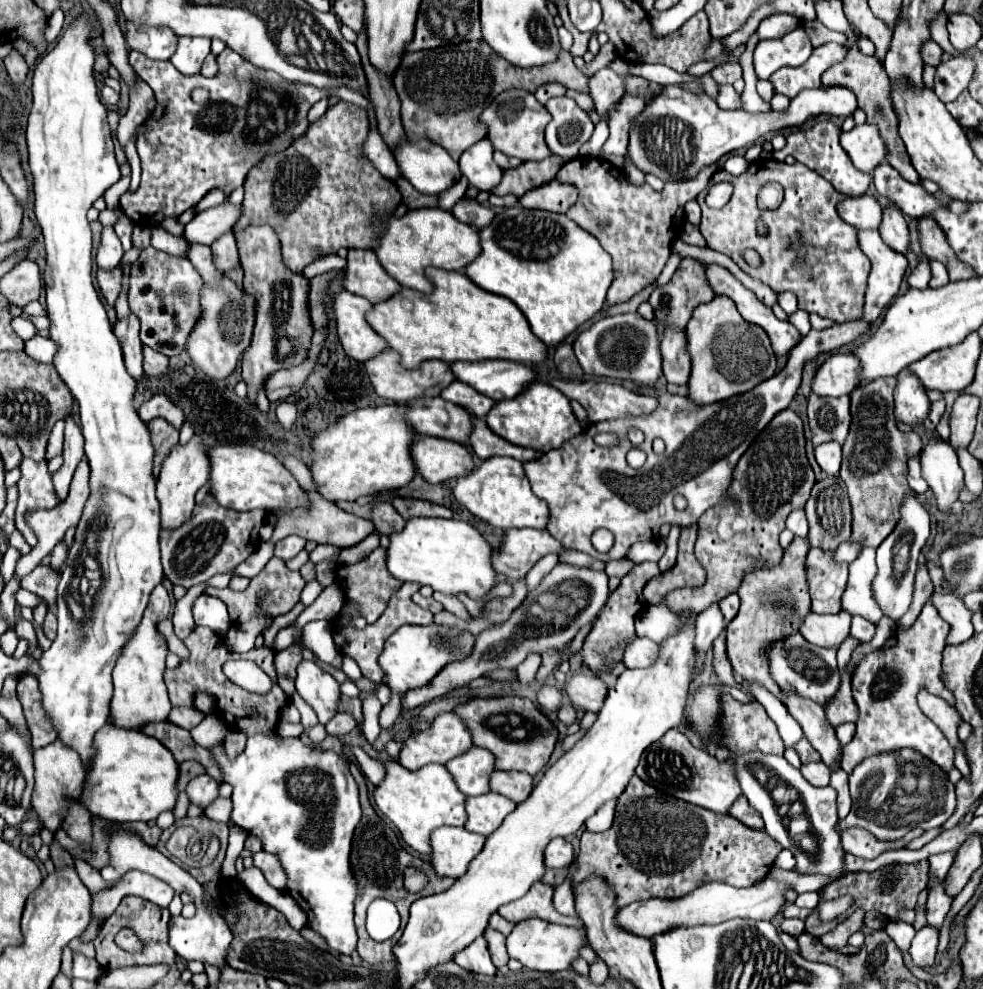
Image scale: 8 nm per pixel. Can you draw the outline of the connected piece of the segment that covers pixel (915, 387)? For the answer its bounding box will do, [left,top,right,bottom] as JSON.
[895,369,931,427]

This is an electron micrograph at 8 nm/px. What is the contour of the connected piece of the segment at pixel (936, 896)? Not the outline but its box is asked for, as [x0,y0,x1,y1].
[927,881,953,929]

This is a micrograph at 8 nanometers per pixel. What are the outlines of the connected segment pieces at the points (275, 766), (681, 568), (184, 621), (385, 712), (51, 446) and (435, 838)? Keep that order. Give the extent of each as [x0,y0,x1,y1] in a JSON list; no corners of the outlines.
[[209,733,361,955],[643,525,706,605],[173,585,205,641],[379,623,475,729],[47,421,65,459],[429,827,485,877]]

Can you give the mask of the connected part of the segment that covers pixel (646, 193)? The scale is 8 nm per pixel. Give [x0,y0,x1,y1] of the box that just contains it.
[557,157,721,305]

